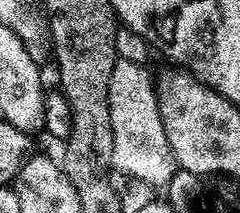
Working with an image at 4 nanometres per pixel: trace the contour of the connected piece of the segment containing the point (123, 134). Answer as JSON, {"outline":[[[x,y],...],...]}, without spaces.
{"outline":[[[117,58],[114,70],[110,72],[108,104],[110,128],[114,132],[111,169],[138,180],[146,180],[146,184],[154,188],[164,188],[178,167],[170,140],[166,140],[166,128],[162,128],[158,86],[152,83],[148,72],[145,67],[121,58]]]}

